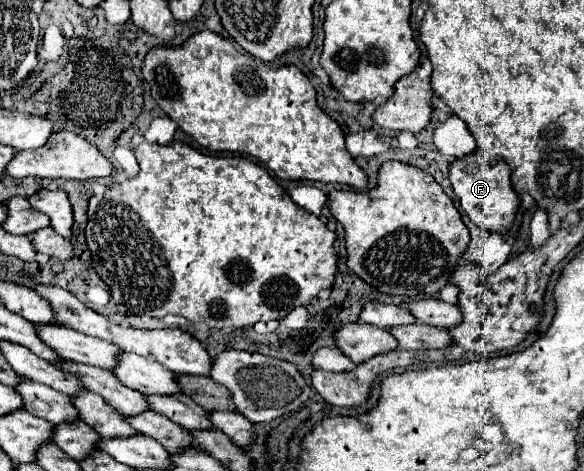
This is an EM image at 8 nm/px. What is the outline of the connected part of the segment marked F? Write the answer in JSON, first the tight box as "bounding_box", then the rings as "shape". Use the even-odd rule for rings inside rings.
{"bounding_box":[450,152,520,234],"shape":[[[472,152],[470,156],[458,158],[450,166],[450,182],[460,198],[462,210],[470,216],[470,220],[484,232],[496,232],[496,234],[506,234],[514,222],[516,222],[516,212],[520,208],[520,198],[512,190],[510,184],[510,168],[504,162],[498,162],[496,166],[488,166],[484,156],[478,156]]]}

